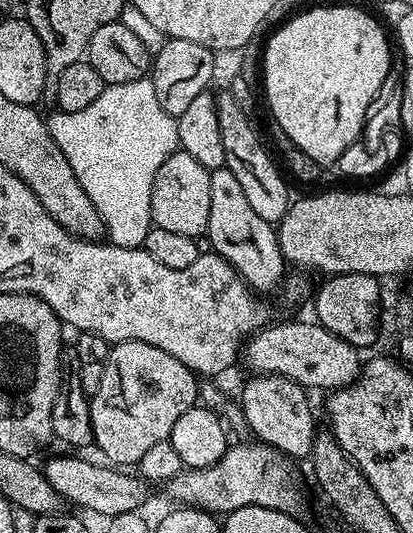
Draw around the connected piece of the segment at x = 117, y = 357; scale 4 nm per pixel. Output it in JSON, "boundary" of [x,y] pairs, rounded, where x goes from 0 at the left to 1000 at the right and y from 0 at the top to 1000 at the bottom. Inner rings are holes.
{"boundary":[[[312,638],[274,647],[259,668],[259,685],[245,704],[242,724],[218,743],[218,775],[223,777],[225,831],[259,856],[264,869],[276,874],[329,874],[351,848],[378,829],[412,824],[416,799],[426,799],[426,784],[458,765],[482,756],[482,707],[462,698],[446,679],[416,672],[397,657],[378,649],[358,649],[358,642]]]}

